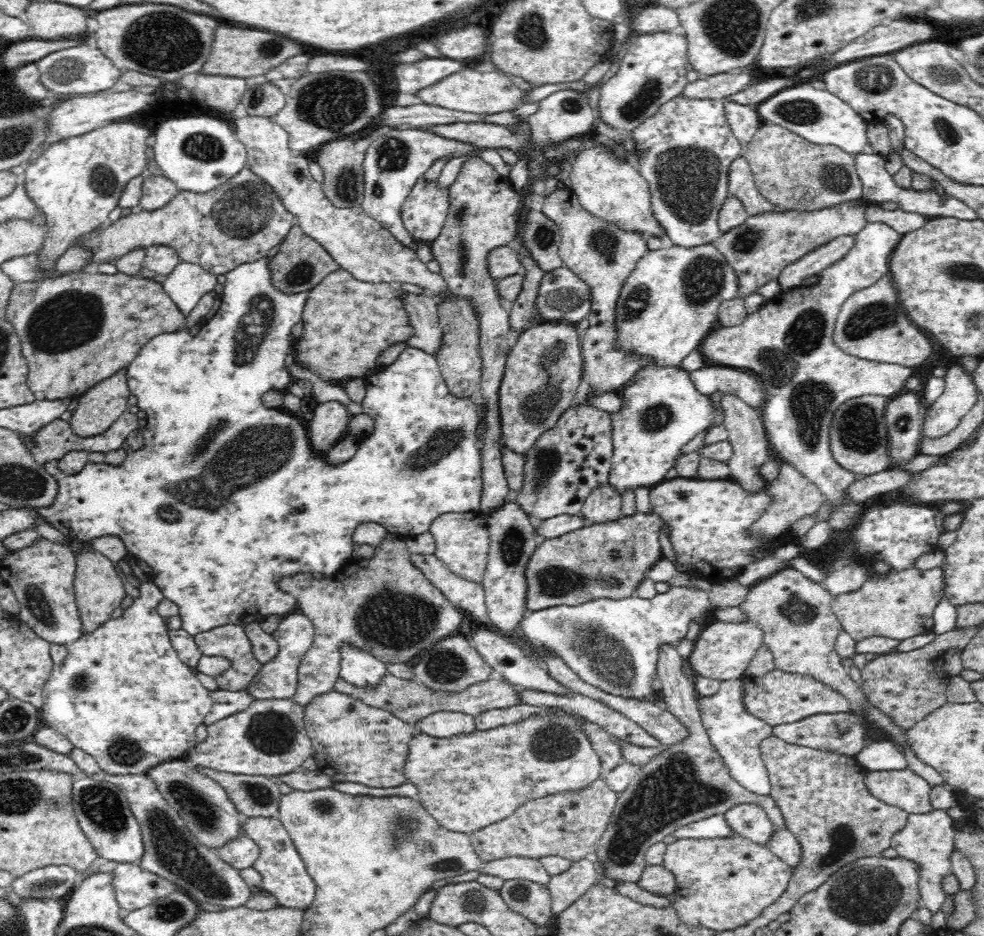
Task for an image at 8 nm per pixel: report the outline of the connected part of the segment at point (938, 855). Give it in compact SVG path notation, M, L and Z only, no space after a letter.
M940 809L926 814L909 814L908 824L891 840L891 847L897 850L902 858L920 865L920 906L933 913L942 909L947 899L948 894L944 892L941 884L944 876L951 873L950 854L955 846L955 832L955 820L948 814L948 809Z

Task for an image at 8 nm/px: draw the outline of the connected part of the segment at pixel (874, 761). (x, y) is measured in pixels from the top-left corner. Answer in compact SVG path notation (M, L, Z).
M892 740L869 742L854 757L867 770L902 770L909 768L905 755Z

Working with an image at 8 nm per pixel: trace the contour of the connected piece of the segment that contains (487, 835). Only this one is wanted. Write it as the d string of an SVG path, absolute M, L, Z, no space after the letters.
M600 777L581 791L556 793L529 800L504 820L472 831L471 841L484 861L508 856L538 860L545 856L561 856L573 862L587 859L593 857L601 845L602 835L616 806L617 795Z

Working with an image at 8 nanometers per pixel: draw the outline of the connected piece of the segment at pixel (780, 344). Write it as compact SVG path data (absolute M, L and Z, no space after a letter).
M869 222L860 232L856 234L854 247L844 255L844 258L838 260L834 264L831 264L828 268L825 268L820 273L820 278L816 284L800 284L800 286L794 286L794 288L784 288L773 298L768 298L764 304L758 306L756 312L750 312L748 316L738 326L722 327L716 326L714 330L703 340L703 343L699 346L699 350L703 352L706 360L712 360L716 364L721 364L726 367L733 367L734 369L741 369L747 372L755 374L756 378L761 382L761 385L765 389L765 402L760 406L760 411L763 416L763 423L767 432L767 438L769 443L774 446L774 452L778 454L778 458L781 458L784 462L789 462L792 466L796 467L810 482L813 482L819 489L824 499L829 504L842 504L844 500L844 494L848 488L848 484L852 484L855 481L854 473L846 470L840 463L834 458L830 446L830 433L831 424L835 418L835 412L837 408L850 400L852 397L861 396L879 396L887 399L894 398L899 393L905 390L906 380L912 377L912 367L902 366L901 364L888 364L887 362L869 361L866 359L858 358L848 354L847 351L840 350L839 346L833 339L835 331L836 321L841 309L841 306L847 301L847 298L854 294L858 290L868 288L876 284L883 276L890 274L890 261L891 254L896 250L896 246L900 243L903 236L896 232L891 226L881 222Z

